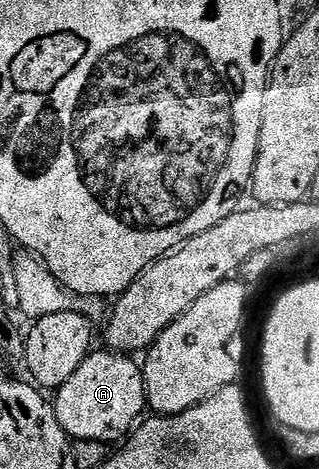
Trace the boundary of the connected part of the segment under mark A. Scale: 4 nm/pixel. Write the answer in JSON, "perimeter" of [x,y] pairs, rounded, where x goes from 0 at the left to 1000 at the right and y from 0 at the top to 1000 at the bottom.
{"perimeter":[[[320,744],[276,755],[254,785],[204,810],[166,849],[179,896],[191,896],[191,913],[204,913],[226,938],[370,945],[395,936],[451,889],[461,829],[448,817],[445,778],[395,753]]]}

